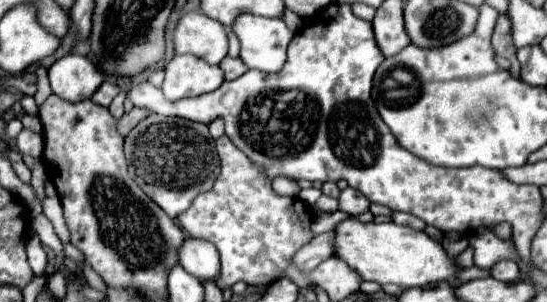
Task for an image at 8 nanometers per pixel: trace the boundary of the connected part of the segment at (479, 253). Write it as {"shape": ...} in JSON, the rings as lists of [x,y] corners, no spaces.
{"shape":[[[481,227],[479,233],[469,239],[469,247],[473,249],[475,267],[481,267],[481,269],[491,269],[499,259],[521,261],[513,241],[511,239],[503,241],[503,239],[495,237],[493,231],[487,227]]]}

